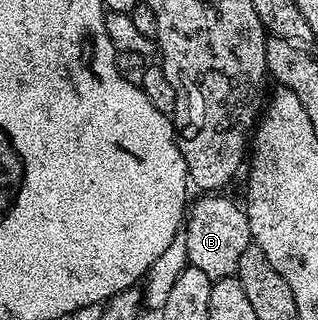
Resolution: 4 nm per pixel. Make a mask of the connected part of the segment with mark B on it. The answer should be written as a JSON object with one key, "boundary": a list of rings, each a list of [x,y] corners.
{"boundary":[[[209,192],[201,196],[194,206],[192,203],[188,207],[183,222],[188,265],[199,268],[199,272],[207,272],[207,276],[214,280],[234,277],[239,268],[239,256],[243,256],[251,244],[249,221],[244,209],[225,196],[221,192]]]}

